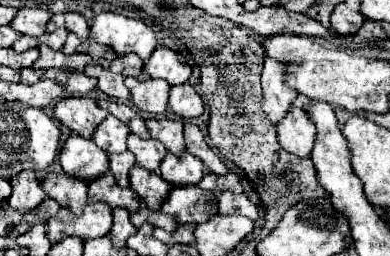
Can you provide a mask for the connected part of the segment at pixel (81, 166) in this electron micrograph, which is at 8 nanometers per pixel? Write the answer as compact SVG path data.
M70 135L60 151L64 173L82 181L94 181L108 171L108 155L92 139Z

